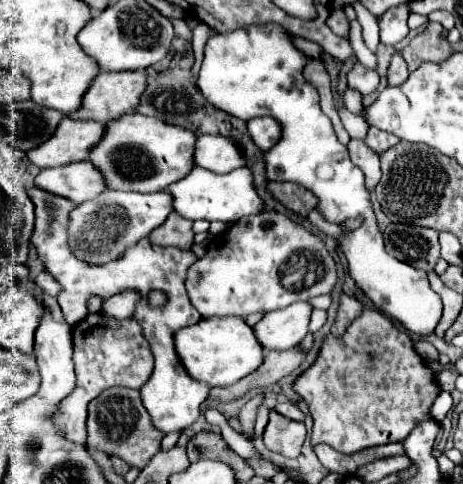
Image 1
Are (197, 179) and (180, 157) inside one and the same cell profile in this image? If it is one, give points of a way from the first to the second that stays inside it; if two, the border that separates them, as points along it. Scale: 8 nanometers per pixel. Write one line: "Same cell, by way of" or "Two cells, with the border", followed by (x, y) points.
Two cells, with the border (166, 190), (173, 183), (186, 177), (194, 166)

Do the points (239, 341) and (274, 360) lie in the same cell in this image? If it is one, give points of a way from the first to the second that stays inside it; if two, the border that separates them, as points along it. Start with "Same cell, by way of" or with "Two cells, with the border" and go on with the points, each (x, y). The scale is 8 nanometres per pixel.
Two cells, with the border (210, 388), (230, 387), (238, 383), (243, 377), (247, 377), (253, 371), (258, 370), (259, 365), (263, 362), (265, 351)

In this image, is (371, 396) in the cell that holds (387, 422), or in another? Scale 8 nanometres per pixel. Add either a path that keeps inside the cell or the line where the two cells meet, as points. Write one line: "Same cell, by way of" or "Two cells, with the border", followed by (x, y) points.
Same cell, by way of (383, 410)

